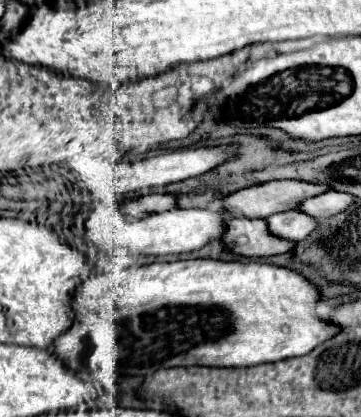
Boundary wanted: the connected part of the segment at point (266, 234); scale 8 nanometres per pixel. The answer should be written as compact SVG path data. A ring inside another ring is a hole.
M233 218L227 222L227 234L223 242L231 252L249 258L283 254L295 248L293 240L271 234L267 220L263 218Z

